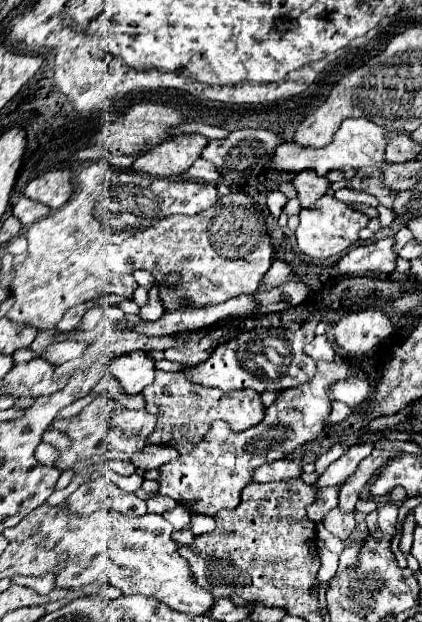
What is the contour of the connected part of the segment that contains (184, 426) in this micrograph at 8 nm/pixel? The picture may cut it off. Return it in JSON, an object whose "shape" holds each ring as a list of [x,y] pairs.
{"shape":[[[157,371],[153,385],[143,391],[143,397],[147,403],[145,409],[157,415],[155,435],[151,435],[149,443],[165,443],[169,447],[175,447],[179,453],[189,453],[197,443],[201,443],[215,419],[223,419],[237,433],[257,425],[263,419],[263,405],[259,393],[251,389],[221,391],[217,387],[205,387],[189,381],[185,373]]]}

